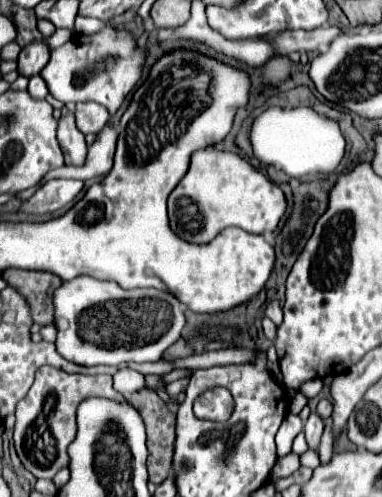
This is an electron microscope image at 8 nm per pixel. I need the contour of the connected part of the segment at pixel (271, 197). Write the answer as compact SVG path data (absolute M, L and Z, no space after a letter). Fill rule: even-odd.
M215 149L195 151L185 177L169 195L171 229L189 243L209 243L225 227L239 227L247 233L275 231L285 209L285 195L275 183L237 153ZM183 197L191 201L179 201Z

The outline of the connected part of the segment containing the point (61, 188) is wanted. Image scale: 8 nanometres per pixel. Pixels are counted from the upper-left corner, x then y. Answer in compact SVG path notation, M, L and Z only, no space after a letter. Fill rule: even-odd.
M49 179L31 199L23 203L21 211L33 215L57 211L69 201L73 201L81 189L83 189L83 181L77 179Z

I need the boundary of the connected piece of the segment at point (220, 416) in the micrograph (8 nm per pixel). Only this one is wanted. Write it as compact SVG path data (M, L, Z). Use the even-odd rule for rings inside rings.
M213 387L195 399L193 413L199 419L221 423L231 417L233 405L233 397L229 391L225 391L225 387Z

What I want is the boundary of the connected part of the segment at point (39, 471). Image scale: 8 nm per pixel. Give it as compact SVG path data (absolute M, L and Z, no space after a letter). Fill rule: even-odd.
M41 367L37 371L35 383L29 393L17 403L17 421L15 421L15 449L25 465L37 479L53 479L55 473L69 465L67 447L75 439L75 411L83 399L89 397L107 397L123 399L121 393L113 389L111 375L77 375L65 373L55 367Z

